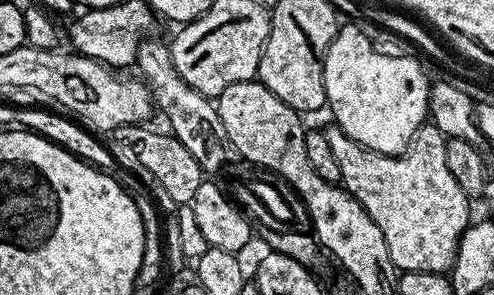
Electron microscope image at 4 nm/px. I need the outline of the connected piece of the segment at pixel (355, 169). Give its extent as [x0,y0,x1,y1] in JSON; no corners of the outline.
[325,120,472,274]

